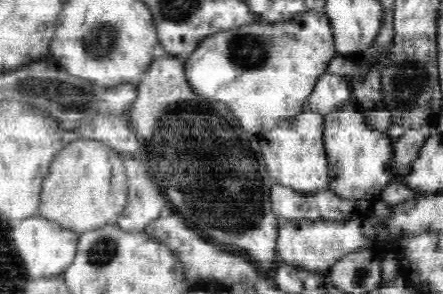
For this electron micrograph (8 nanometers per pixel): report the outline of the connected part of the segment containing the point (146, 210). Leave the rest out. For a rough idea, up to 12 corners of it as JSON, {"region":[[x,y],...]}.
{"region":[[122,155],[128,201],[116,223],[141,232],[165,213],[165,197],[139,158]]}

